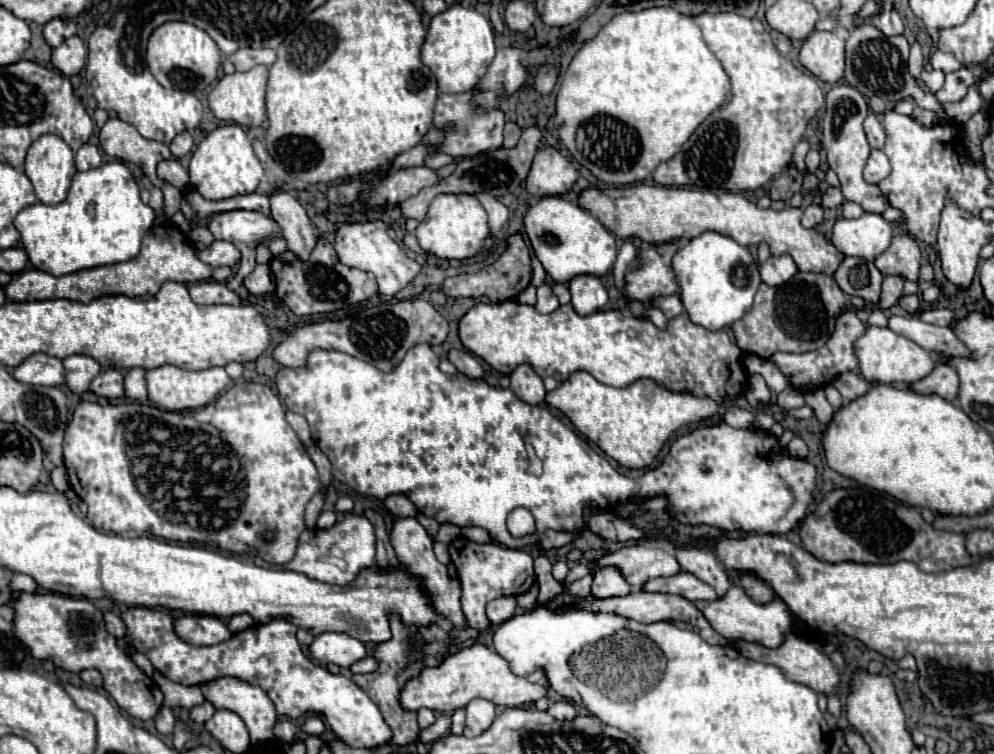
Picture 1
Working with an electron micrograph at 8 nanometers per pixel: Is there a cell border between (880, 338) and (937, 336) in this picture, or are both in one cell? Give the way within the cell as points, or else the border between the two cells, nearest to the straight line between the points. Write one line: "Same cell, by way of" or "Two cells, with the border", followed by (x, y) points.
Two cells, with the border (887, 327), (894, 331), (894, 333), (914, 341), (922, 349), (931, 352), (934, 356)

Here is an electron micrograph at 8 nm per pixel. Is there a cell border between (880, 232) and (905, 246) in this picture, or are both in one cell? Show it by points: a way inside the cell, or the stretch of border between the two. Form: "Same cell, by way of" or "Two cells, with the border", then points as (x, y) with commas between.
Two cells, with the border (874, 262), (874, 259), (876, 259), (878, 255), (881, 255), (884, 251), (886, 251), (886, 249), (890, 246), (893, 234)

